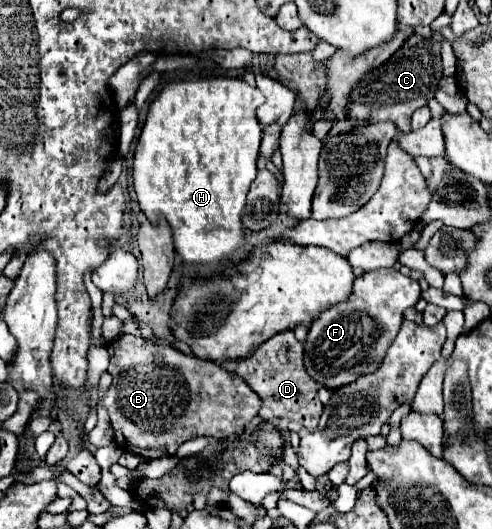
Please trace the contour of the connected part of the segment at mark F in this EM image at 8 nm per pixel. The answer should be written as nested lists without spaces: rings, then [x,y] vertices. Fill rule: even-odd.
[[[378,268],[374,272],[364,272],[354,280],[352,294],[346,302],[340,302],[320,314],[310,324],[306,344],[304,344],[304,366],[308,376],[318,382],[322,388],[342,388],[356,378],[376,372],[394,342],[400,324],[402,312],[412,308],[420,298],[420,284],[408,276],[402,276],[394,268]],[[364,316],[372,318],[364,324]]]

